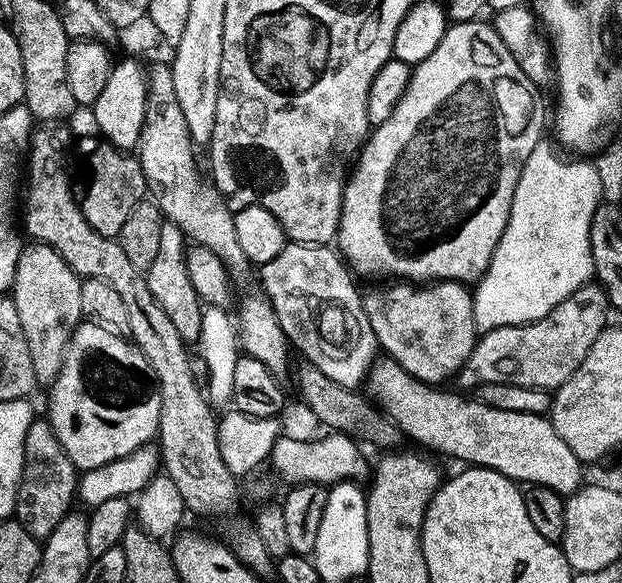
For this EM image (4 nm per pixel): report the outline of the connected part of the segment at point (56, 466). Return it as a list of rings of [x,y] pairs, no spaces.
[[[35,419],[31,423],[31,431],[27,431],[25,444],[25,462],[23,475],[17,492],[16,520],[36,541],[45,543],[49,537],[55,535],[59,525],[69,514],[79,497],[79,471],[75,463],[63,451],[63,443],[59,443],[59,435],[51,427],[47,419]]]

